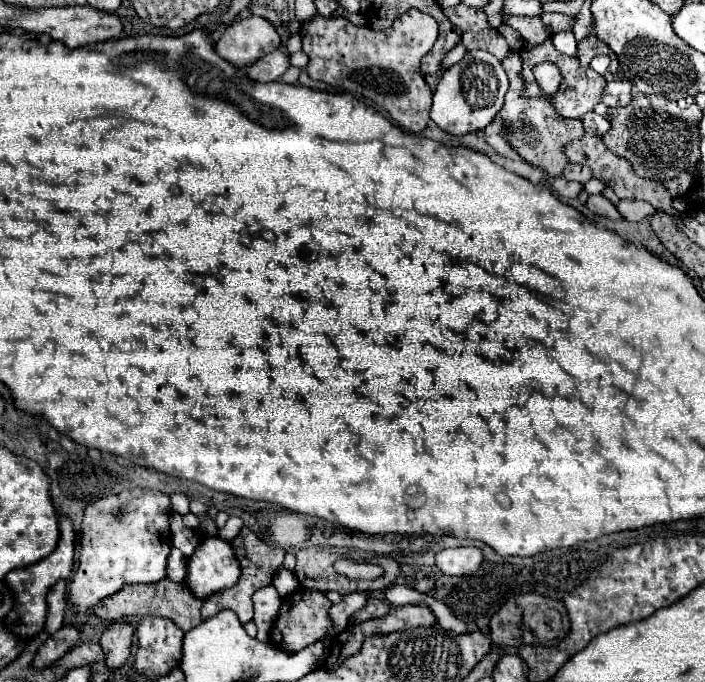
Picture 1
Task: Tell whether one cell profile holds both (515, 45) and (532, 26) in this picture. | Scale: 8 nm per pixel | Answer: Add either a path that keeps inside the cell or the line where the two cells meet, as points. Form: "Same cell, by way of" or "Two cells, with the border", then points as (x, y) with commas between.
Two cells, with the border (503, 23), (518, 31), (526, 44)

